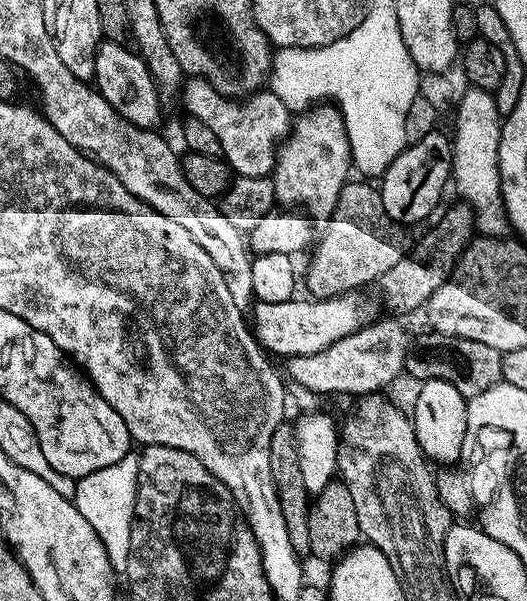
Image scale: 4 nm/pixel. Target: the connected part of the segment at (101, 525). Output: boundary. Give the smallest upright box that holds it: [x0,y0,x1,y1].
[75,454,137,574]

